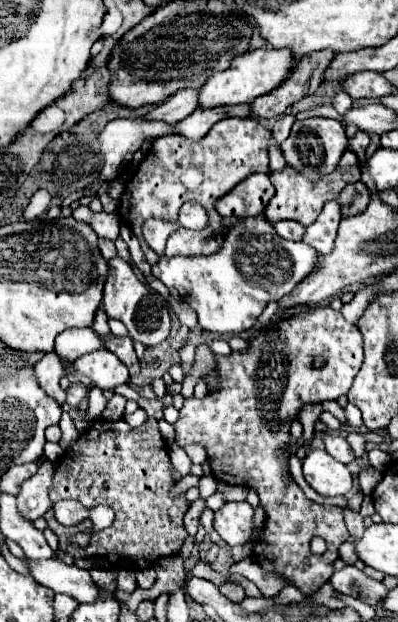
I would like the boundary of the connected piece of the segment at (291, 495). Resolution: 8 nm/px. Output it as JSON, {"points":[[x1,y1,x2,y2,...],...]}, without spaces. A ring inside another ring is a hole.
{"points":[[318,306,314,310,298,312,290,318,270,322,260,334,256,334,248,342,246,352,232,352,226,358,216,354,214,358,216,358,216,372,220,376,220,390,210,392,202,400,190,398,184,402,180,416,174,424,176,444,182,448,188,444,204,446,216,480,232,486,254,488,258,492,260,504,266,512,266,520,264,520,264,534,254,544,250,558,256,564,260,564,264,572,278,574,286,578,290,584,296,584,296,588,302,594,314,594,322,584,330,580,330,574,334,574,334,560,338,558,338,548,350,538,350,534,344,524,342,508,310,502,292,480,288,472,290,424,292,420,296,420,300,408,304,408,306,404,320,404,326,400,336,400,342,394,348,394,354,376,362,366,362,334,354,324,346,322,340,312,328,306],[322,354,324,358,328,358,328,362,324,368,316,370,312,366,312,358],[278,452,284,452,286,462,278,458],[314,536,324,538,328,544,328,550,322,556,314,556,310,552,310,540]]}

